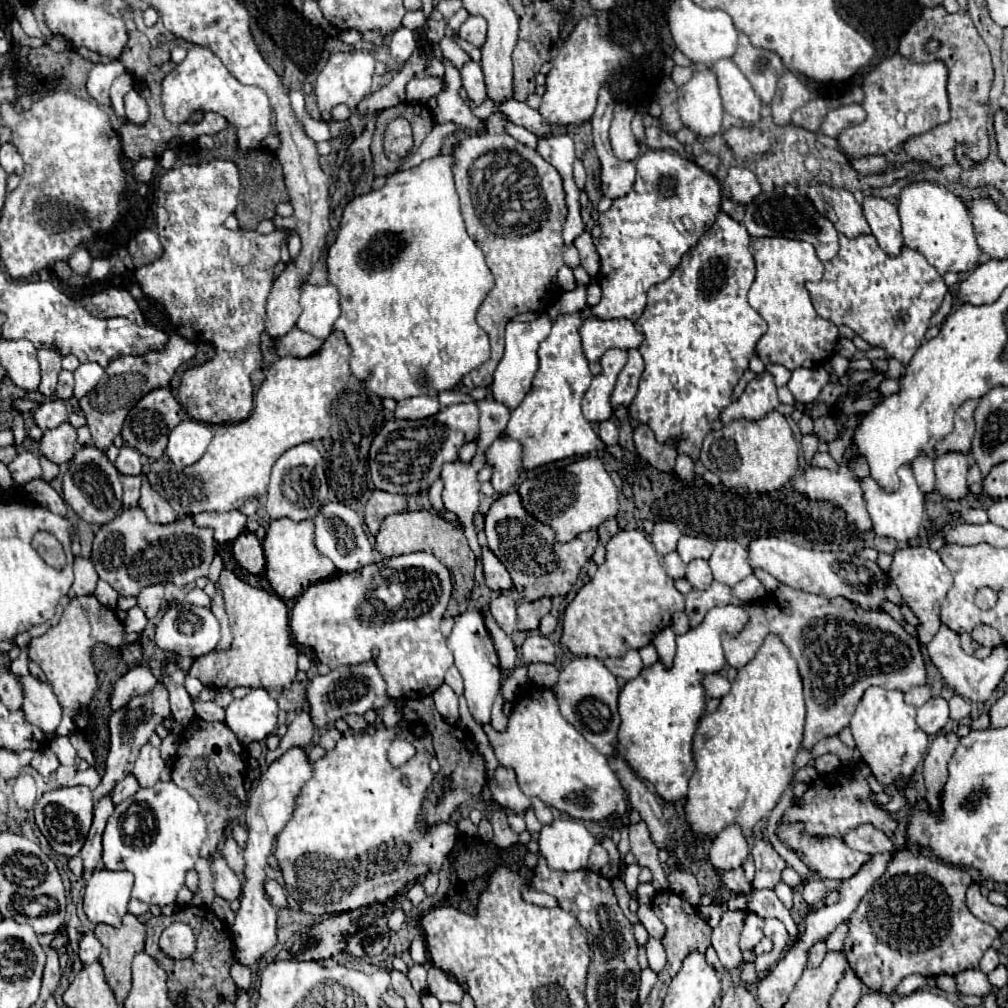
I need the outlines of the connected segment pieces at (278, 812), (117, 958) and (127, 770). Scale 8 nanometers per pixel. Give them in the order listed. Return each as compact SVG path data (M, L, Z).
M291 746L283 756L279 756L275 762L269 764L267 772L261 774L259 784L253 788L245 812L245 824L247 824L247 846L245 846L245 884L241 894L241 908L235 916L235 924L231 928L233 936L233 952L235 958L251 966L257 962L265 952L269 952L277 944L277 910L271 906L271 902L265 896L265 868L267 868L267 856L271 854L271 846L275 836L283 830L283 826L291 820L291 814L295 810L295 800L299 798L299 790L313 774L313 760L309 758L307 750L303 746Z
M125 914L121 928L99 924L95 928L95 936L103 944L99 962L103 966L105 980L117 1002L123 1004L131 990L131 960L135 954L143 952L145 926L133 914Z
M157 684L149 694L145 696L137 696L133 698L127 708L119 708L111 714L109 718L109 732L111 732L111 746L109 746L109 756L105 762L105 774L101 778L101 784L93 790L93 800L97 802L103 796L109 796L115 788L117 782L121 782L127 774L131 774L133 764L137 760L139 750L149 742L149 738L155 734L155 726L163 720L171 716L169 710L169 702L167 702L167 690Z

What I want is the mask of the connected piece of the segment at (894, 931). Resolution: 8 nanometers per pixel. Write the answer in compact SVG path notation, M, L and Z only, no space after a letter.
M903 848L893 854L883 876L873 884L869 894L863 896L859 906L849 918L849 934L843 952L855 960L855 972L861 982L883 994L893 994L897 984L909 974L921 974L925 978L935 978L939 974L955 976L963 970L977 968L983 952L999 936L991 926L975 918L965 904L965 890L971 884L971 874L967 868L943 862L927 852Z

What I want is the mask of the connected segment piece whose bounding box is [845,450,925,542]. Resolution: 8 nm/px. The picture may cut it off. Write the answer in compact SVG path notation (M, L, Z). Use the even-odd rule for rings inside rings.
M847 450L845 458L849 460L849 466L853 470L855 476L861 478L861 490L863 490L863 498L867 502L867 510L869 510L869 516L873 520L873 530L877 536L887 536L887 538L895 538L897 542L907 542L911 538L917 536L919 532L919 526L921 526L921 520L923 520L923 512L925 512L925 496L921 494L917 482L915 482L915 476L913 476L913 470L911 466L903 466L899 470L899 480L901 480L901 486L897 492L893 494L887 494L883 492L877 482L873 482L869 478L869 470L867 470L867 464L863 458L853 458L853 452Z

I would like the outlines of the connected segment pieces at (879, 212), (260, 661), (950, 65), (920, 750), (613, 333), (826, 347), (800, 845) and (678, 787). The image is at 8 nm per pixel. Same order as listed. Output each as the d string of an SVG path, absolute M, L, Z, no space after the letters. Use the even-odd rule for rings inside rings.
M867 196L863 200L863 212L865 218L873 230L873 236L877 238L879 246L887 256L899 254L903 250L903 234L901 234L901 222L897 214L897 206L889 200Z
M223 570L219 586L225 598L225 610L233 630L233 646L227 652L211 652L193 660L189 676L195 676L207 688L265 688L283 692L292 686L297 674L297 646L291 638L289 614L285 602L261 588L241 582L233 572Z
M943 6L925 10L923 18L911 26L911 30L901 38L899 54L913 62L933 62L941 60L947 66L947 94L951 118L945 124L935 126L933 130L913 136L903 144L907 156L917 162L927 162L935 168L943 168L947 164L957 164L955 146L961 144L967 158L979 162L989 154L989 134L987 134L987 116L989 116L989 88L993 82L993 66L989 50L975 30L967 12L947 14ZM927 38L937 38L941 48L935 54L925 54L923 44Z
M869 686L857 704L849 728L853 732L861 758L871 766L873 776L881 784L889 786L895 780L913 774L923 760L929 738L923 730L917 728L915 712L917 708L903 700L903 692L885 690L881 686Z
M595 316L585 318L579 326L583 340L583 354L589 362L599 362L599 358L609 348L637 348L643 342L643 336L633 328L633 322L627 318L599 320Z
M751 238L749 250L755 258L757 274L749 288L749 304L763 316L769 324L767 334L757 344L757 356L765 362L783 364L787 370L799 366L813 368L835 356L835 346L839 340L837 326L821 318L809 298L805 282L819 280L823 274L823 264L815 254L815 248L803 240L791 238Z
M779 824L777 826L777 836L779 840L791 848L793 852L797 852L797 856L809 866L809 870L817 872L821 878L837 878L837 880L847 880L851 876L855 876L859 872L859 868L871 858L869 854L865 852L857 852L857 850L851 850L843 840L839 838L811 838L811 836L805 836L803 834L803 826L801 824L791 824L791 826L785 826L785 824Z
M727 604L707 612L703 622L685 634L677 636L677 652L673 666L667 670L659 660L643 668L637 678L625 682L619 692L619 738L617 754L621 754L639 778L655 784L657 794L667 802L677 802L687 796L687 782L695 772L693 736L701 716L705 714L703 676L717 674L727 660L721 646L723 634L739 634L749 618L743 606Z

